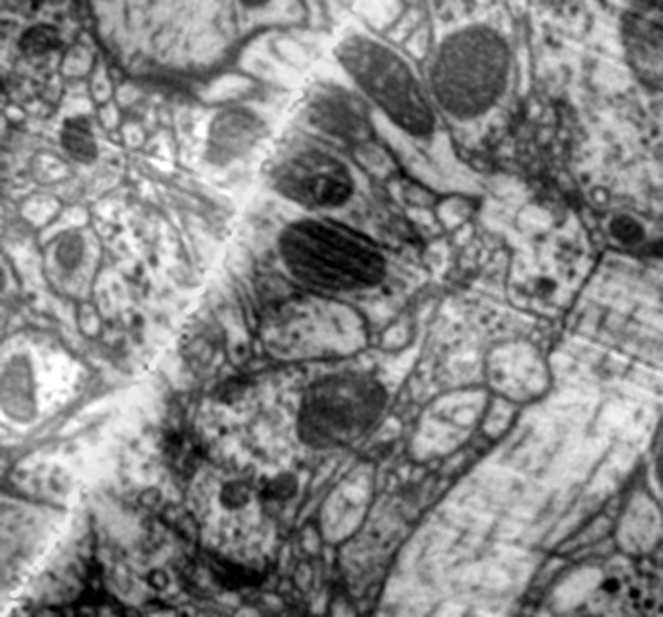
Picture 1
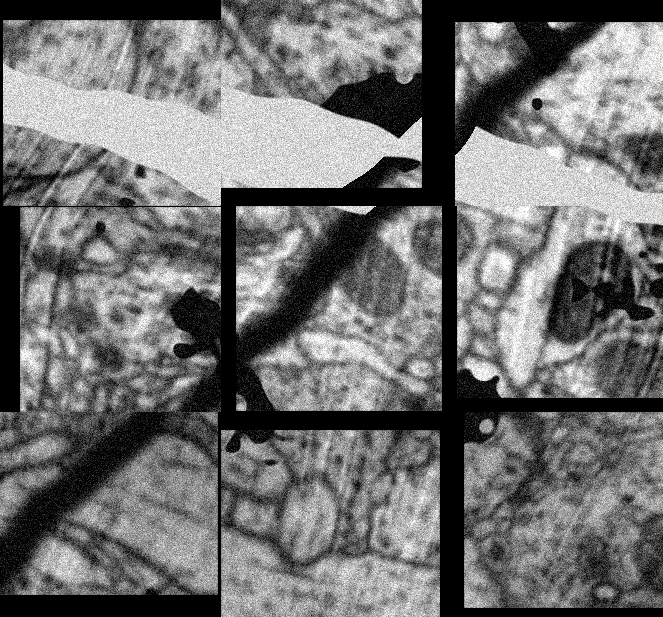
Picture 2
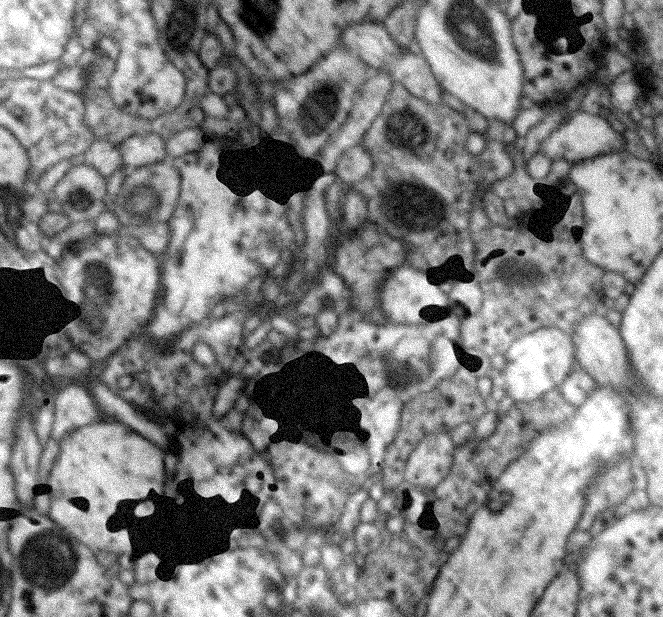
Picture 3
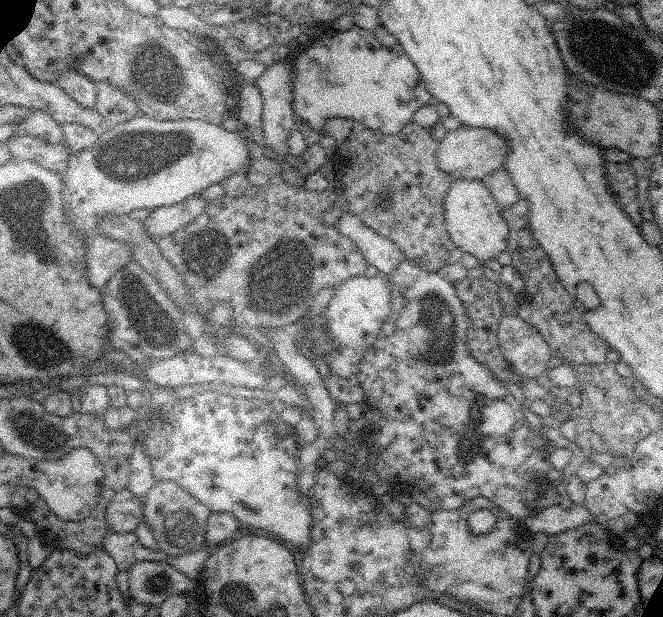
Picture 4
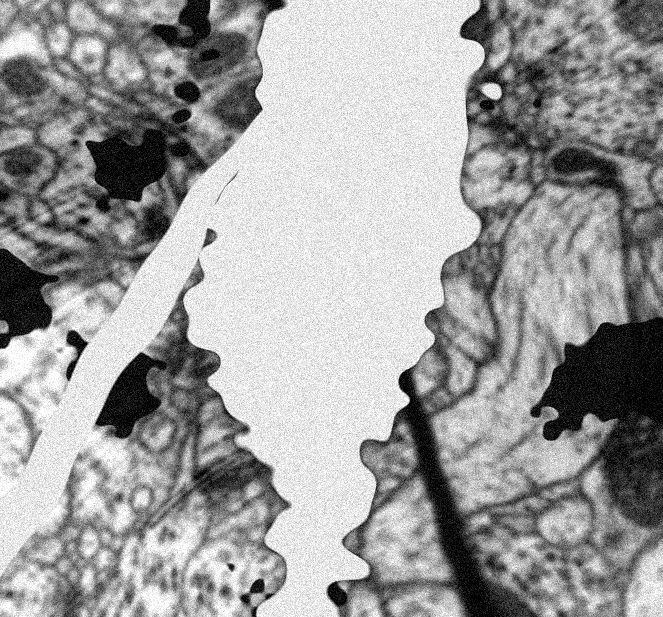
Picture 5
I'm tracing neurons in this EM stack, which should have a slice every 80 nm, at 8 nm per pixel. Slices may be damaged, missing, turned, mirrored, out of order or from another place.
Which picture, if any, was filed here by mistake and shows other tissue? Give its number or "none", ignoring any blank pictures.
none

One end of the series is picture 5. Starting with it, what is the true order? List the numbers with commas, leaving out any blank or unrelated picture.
5, 1, 2, 4, 3

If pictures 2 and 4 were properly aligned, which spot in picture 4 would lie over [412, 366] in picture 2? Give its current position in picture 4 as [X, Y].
[320, 190]

